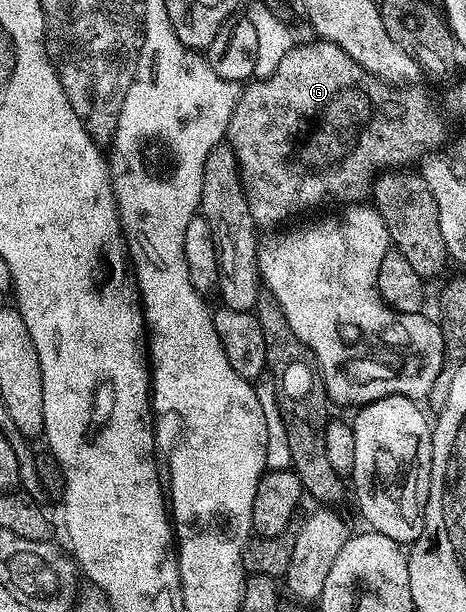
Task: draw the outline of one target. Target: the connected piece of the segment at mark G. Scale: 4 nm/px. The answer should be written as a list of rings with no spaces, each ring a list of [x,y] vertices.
[[[313,38],[310,44],[294,43],[291,51],[283,58],[283,62],[279,62],[275,74],[254,79],[248,87],[242,91],[241,97],[237,99],[237,105],[225,130],[225,140],[227,147],[237,159],[237,169],[241,172],[241,186],[245,191],[247,206],[253,223],[258,229],[273,228],[276,224],[283,223],[288,216],[297,216],[300,212],[309,212],[312,208],[319,207],[320,204],[331,203],[332,200],[341,204],[340,206],[349,206],[354,202],[364,201],[361,199],[372,190],[373,184],[375,188],[375,181],[382,170],[404,169],[406,166],[412,165],[409,164],[412,160],[418,159],[417,161],[420,161],[426,154],[436,153],[433,151],[445,140],[445,124],[441,121],[440,114],[433,109],[433,104],[423,89],[394,86],[390,81],[382,80],[381,77],[368,72],[363,66],[359,66],[359,62],[355,62],[355,58],[351,58],[351,54],[347,54],[338,44],[333,44],[329,40]]]

